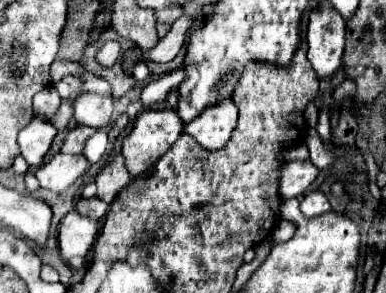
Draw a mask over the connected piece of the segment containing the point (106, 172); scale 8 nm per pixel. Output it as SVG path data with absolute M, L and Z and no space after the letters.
M117 155L111 163L107 163L101 173L95 177L97 183L97 197L103 199L105 203L113 203L115 195L119 195L119 191L131 181L131 175L125 167L125 159L123 155Z

